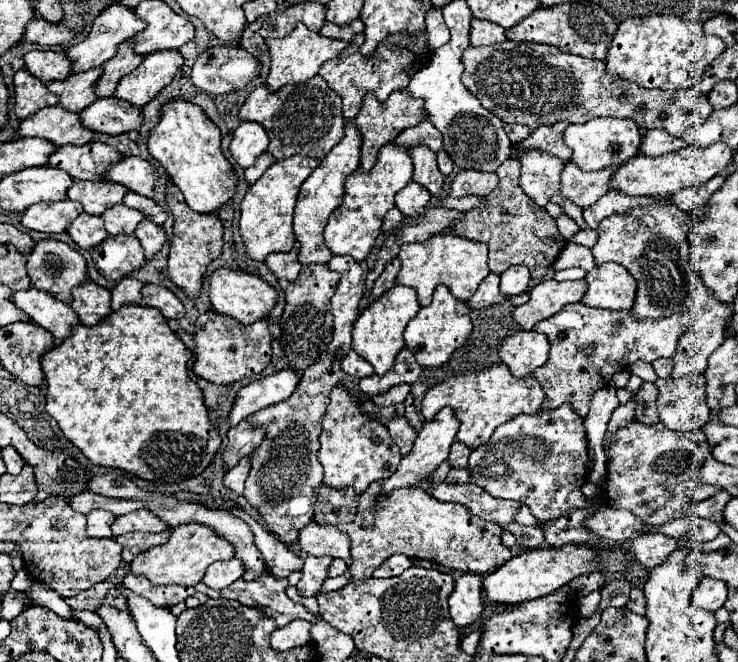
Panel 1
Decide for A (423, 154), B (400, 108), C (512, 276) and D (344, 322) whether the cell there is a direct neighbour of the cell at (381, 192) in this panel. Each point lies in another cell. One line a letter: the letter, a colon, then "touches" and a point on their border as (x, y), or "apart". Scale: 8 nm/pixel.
A: touches (412, 164)
B: touches (376, 158)
C: apart
D: touches (350, 255)

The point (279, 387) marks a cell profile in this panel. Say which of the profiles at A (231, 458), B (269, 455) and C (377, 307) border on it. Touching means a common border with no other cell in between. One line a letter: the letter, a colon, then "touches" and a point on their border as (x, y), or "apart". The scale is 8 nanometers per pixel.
A: touches (238, 422)
B: touches (277, 402)
C: apart

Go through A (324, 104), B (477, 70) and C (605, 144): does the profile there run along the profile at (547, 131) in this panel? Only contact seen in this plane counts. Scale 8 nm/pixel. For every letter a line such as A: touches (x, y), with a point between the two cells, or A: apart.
A: apart
B: touches (551, 124)
C: touches (566, 144)

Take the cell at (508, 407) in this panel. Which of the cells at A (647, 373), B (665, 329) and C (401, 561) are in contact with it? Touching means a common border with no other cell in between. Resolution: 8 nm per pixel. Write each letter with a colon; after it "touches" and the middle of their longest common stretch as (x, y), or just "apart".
A: apart
B: touches (541, 388)
C: apart

